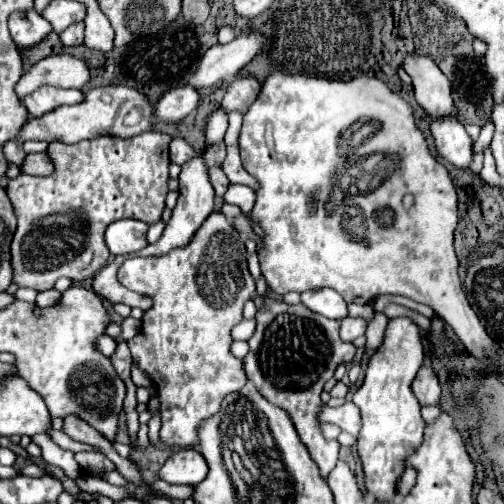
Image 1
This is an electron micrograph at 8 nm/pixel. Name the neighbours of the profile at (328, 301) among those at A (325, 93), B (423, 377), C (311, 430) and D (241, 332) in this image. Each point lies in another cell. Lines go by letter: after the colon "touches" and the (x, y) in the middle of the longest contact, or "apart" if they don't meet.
A: touches (328, 287)
B: apart
C: touches (318, 313)
D: apart

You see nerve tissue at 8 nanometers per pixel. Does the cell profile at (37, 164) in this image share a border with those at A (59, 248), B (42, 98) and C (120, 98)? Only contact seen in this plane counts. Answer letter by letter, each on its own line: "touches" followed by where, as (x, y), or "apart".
A: touches (42, 175)
B: apart
C: touches (22, 161)

